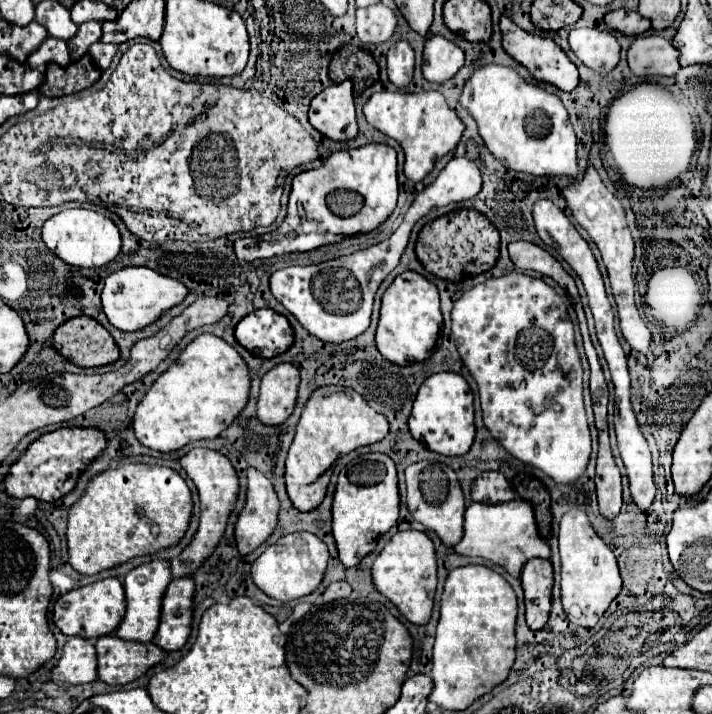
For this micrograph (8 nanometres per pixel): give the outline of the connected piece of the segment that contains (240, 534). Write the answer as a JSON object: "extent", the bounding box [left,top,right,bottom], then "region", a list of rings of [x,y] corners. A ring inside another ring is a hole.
{"extent":[234,468,278,554],"region":[[[248,468],[248,490],[246,504],[238,514],[234,536],[240,554],[250,554],[258,548],[276,528],[278,522],[278,496],[272,482],[258,472]]]}

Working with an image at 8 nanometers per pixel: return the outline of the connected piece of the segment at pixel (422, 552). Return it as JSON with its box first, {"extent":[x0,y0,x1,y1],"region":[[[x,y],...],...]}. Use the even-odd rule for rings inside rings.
{"extent":[372,530,436,624],"region":[[[416,530],[394,534],[372,564],[372,580],[378,592],[384,594],[408,622],[426,624],[436,592],[436,554],[432,540]]]}

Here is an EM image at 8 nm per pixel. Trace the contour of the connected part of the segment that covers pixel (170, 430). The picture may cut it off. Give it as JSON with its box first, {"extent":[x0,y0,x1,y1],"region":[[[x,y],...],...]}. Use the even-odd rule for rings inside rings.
{"extent":[134,334,250,452],"region":[[[200,334],[166,372],[162,372],[146,390],[136,406],[134,434],[136,438],[158,452],[172,452],[192,440],[216,438],[240,414],[248,402],[250,376],[242,356],[222,338]]]}

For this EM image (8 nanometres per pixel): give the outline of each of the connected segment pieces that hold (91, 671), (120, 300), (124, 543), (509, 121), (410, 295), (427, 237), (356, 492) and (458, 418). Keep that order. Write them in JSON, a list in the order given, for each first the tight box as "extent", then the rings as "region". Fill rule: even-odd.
[{"extent":[52,636,96,684],"region":[[[72,636],[64,648],[58,664],[52,668],[52,680],[60,684],[84,684],[96,678],[96,650],[90,640]]]},{"extent":[102,266,188,332],"region":[[[128,266],[128,268],[120,268],[120,270],[112,272],[104,280],[102,310],[112,326],[116,326],[118,330],[124,330],[124,332],[134,332],[134,330],[140,330],[148,324],[152,324],[154,320],[158,320],[158,316],[164,310],[182,302],[186,294],[188,294],[188,288],[174,278],[162,276],[146,266]]]},{"extent":[66,464,192,574],"region":[[[122,464],[118,468],[108,468],[104,472],[98,472],[86,486],[86,492],[80,500],[76,500],[68,512],[68,528],[66,528],[66,540],[68,540],[68,556],[74,570],[80,574],[98,574],[100,570],[118,566],[130,558],[152,554],[156,550],[168,548],[176,544],[190,522],[192,514],[192,496],[184,482],[184,478],[166,466],[150,466],[150,464]]]},{"extent":[460,64,578,176],"region":[[[488,64],[476,70],[460,96],[460,104],[478,124],[486,148],[504,166],[532,176],[578,176],[576,144],[578,138],[562,102],[538,86],[524,82],[512,68]]]},{"extent":[376,270,442,366],"region":[[[408,270],[396,276],[390,288],[384,292],[380,322],[376,330],[376,348],[392,364],[406,366],[430,358],[436,350],[436,342],[442,330],[442,312],[436,286],[424,276]]]},{"extent":[416,210,500,282],"region":[[[456,210],[436,218],[420,230],[416,242],[416,256],[422,266],[448,282],[462,282],[494,268],[500,250],[500,236],[490,220],[476,210]]]},{"extent":[332,454,400,568],"region":[[[364,454],[342,468],[332,504],[332,534],[338,548],[338,558],[346,568],[356,566],[368,552],[374,550],[376,540],[398,520],[398,508],[400,496],[396,466],[386,454]],[[350,474],[356,474],[356,482],[350,480]]]},{"extent":[408,372,474,456],"region":[[[440,372],[428,376],[416,394],[412,414],[408,418],[410,434],[432,452],[444,456],[464,456],[474,442],[472,400],[472,390],[460,374]]]}]

